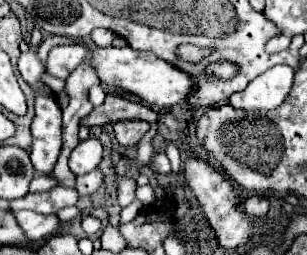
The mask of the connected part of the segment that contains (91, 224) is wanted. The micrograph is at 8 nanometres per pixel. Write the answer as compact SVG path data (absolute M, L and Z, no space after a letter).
M84 216L80 226L82 226L84 234L86 234L88 238L92 238L92 236L96 236L96 234L100 232L100 228L102 228L102 222L100 222L98 218L94 218L94 216Z

